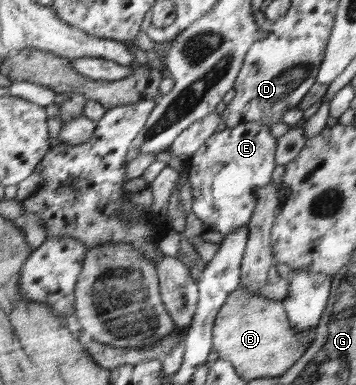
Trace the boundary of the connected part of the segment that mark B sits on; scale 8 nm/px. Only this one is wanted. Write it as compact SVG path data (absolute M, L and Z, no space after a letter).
M242 287L228 295L213 323L213 351L234 367L292 367L318 335L315 327L308 333L294 328L287 310L280 301L250 295Z

